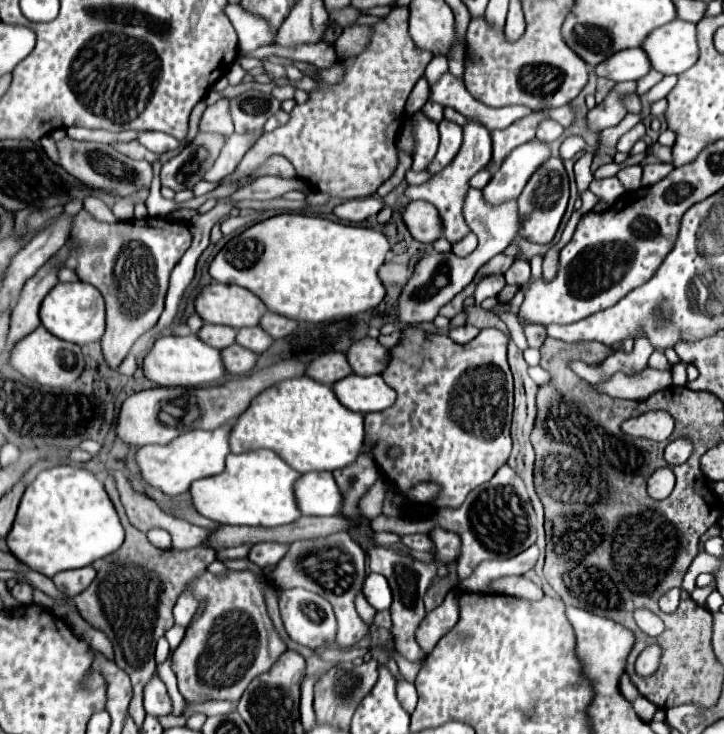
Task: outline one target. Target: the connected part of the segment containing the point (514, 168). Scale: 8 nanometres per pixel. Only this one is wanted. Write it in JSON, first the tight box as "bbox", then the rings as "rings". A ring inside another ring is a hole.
{"bbox":[483,141,549,205],"rings":[[[537,141],[519,145],[505,157],[505,165],[501,163],[501,167],[493,173],[491,181],[483,187],[483,199],[489,205],[501,205],[509,199],[519,197],[529,175],[533,175],[533,171],[549,157],[549,143]]]}

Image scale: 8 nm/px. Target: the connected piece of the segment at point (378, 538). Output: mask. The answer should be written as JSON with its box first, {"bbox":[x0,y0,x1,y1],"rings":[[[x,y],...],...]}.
{"bbox":[371,532,400,546],"rings":[[[375,532],[372,535],[371,539],[372,543],[387,546],[400,541],[400,537],[396,534],[389,533],[389,532]]]}

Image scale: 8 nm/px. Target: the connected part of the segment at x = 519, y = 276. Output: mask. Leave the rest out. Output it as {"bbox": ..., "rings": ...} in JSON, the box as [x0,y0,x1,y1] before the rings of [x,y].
{"bbox":[505,259,529,285],"rings":[[[517,259],[513,261],[513,265],[507,269],[505,273],[505,279],[509,285],[525,285],[529,281],[529,263],[523,261],[523,259]]]}

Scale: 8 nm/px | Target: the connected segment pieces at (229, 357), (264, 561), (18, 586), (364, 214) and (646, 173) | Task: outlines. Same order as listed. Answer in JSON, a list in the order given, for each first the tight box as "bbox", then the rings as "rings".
[{"bbox":[221,345,257,375],"rings":[[[229,345],[221,351],[221,361],[227,373],[231,375],[245,375],[253,369],[257,355],[253,351],[243,349],[241,345]]]},{"bbox":[247,543,289,567],"rings":[[[257,543],[249,549],[247,559],[259,567],[269,567],[269,565],[277,565],[277,561],[285,555],[287,549],[289,545],[281,545],[281,543]]]},{"bbox":[11,583,33,605],"rings":[[[16,583],[11,590],[13,597],[20,604],[29,605],[33,600],[33,588],[27,583]]]},{"bbox":[333,197,383,223],"rings":[[[365,197],[365,199],[349,199],[345,203],[339,203],[333,213],[341,219],[341,221],[349,221],[349,223],[361,223],[371,215],[377,215],[381,211],[383,203],[375,197]]]},{"bbox":[643,163,673,185],"rings":[[[651,163],[643,167],[643,185],[655,185],[673,171],[673,163]]]}]

